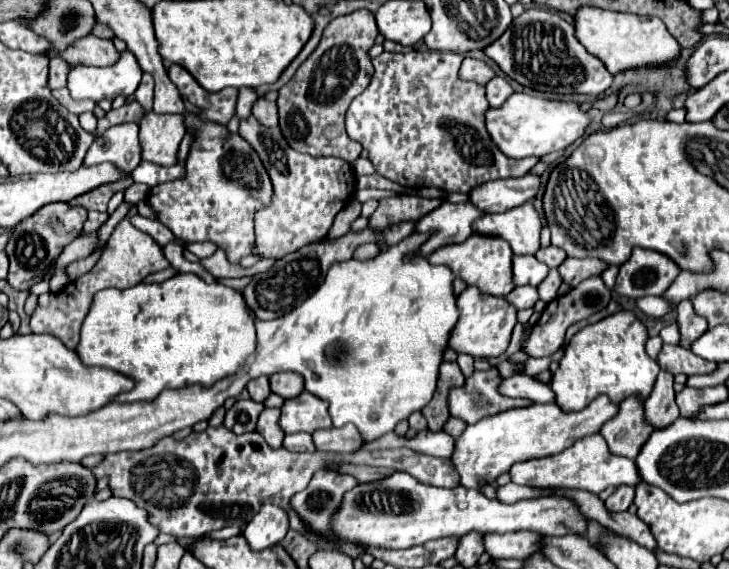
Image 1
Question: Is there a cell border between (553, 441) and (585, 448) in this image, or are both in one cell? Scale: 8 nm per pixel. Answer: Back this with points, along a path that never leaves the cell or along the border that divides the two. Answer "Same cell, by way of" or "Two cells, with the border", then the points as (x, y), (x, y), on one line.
Two cells, with the border (509, 473), (511, 466), (517, 462), (554, 456), (561, 453), (564, 449), (570, 448), (577, 440), (591, 434), (600, 433)

